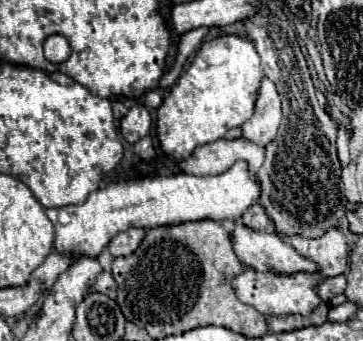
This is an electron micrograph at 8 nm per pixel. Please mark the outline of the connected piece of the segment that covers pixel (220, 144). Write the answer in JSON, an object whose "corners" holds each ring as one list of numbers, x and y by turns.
{"corners":[[216,139,208,145,202,145,200,149,196,149,196,153,192,153,192,157,188,157,186,161,180,161,178,167,184,173,190,175,222,175,224,171,228,171,236,161,246,161,248,163,248,173,250,177,256,175,256,171,260,169,260,165,264,163,264,155,266,149,244,139]]}

